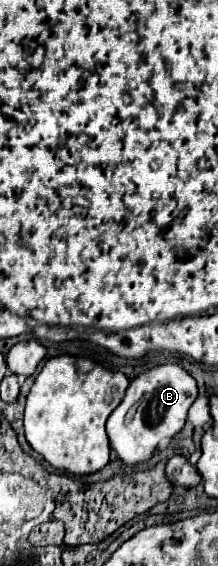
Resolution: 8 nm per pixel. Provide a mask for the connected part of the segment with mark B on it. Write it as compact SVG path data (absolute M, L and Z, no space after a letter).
M178 363L156 365L130 381L120 405L106 423L112 451L126 465L136 465L152 457L162 439L172 439L186 423L190 405L198 395L194 377Z

